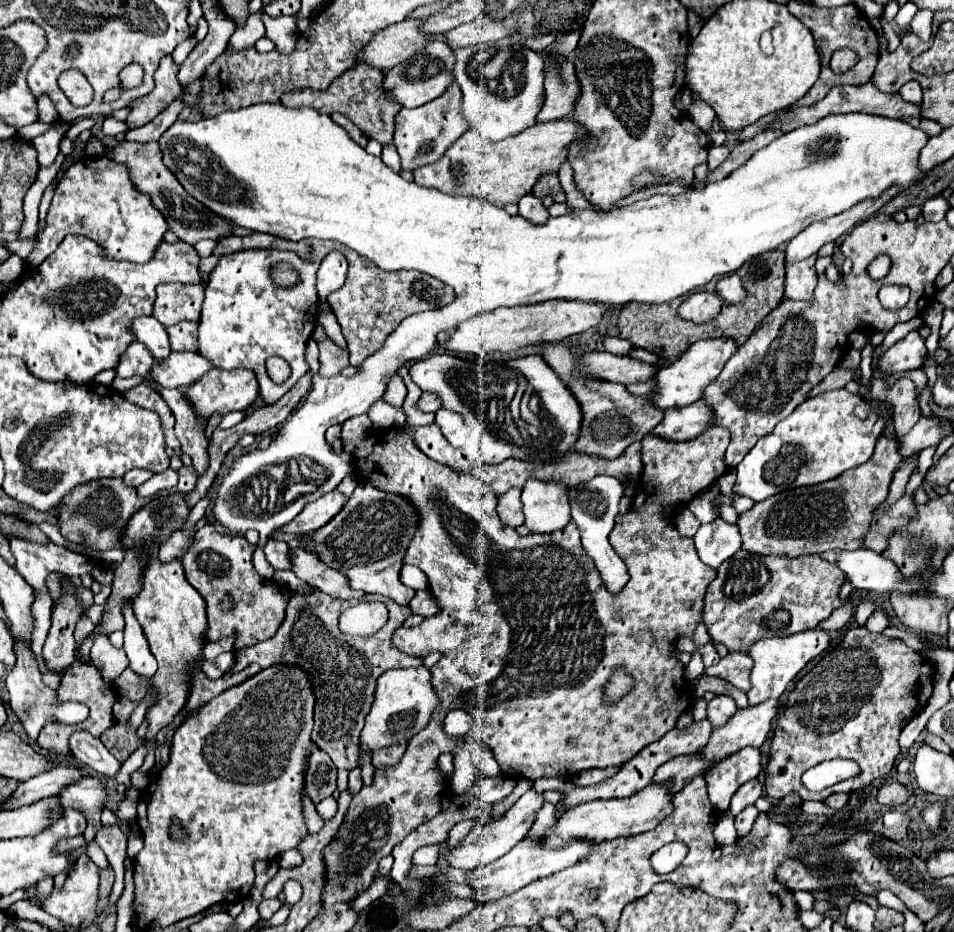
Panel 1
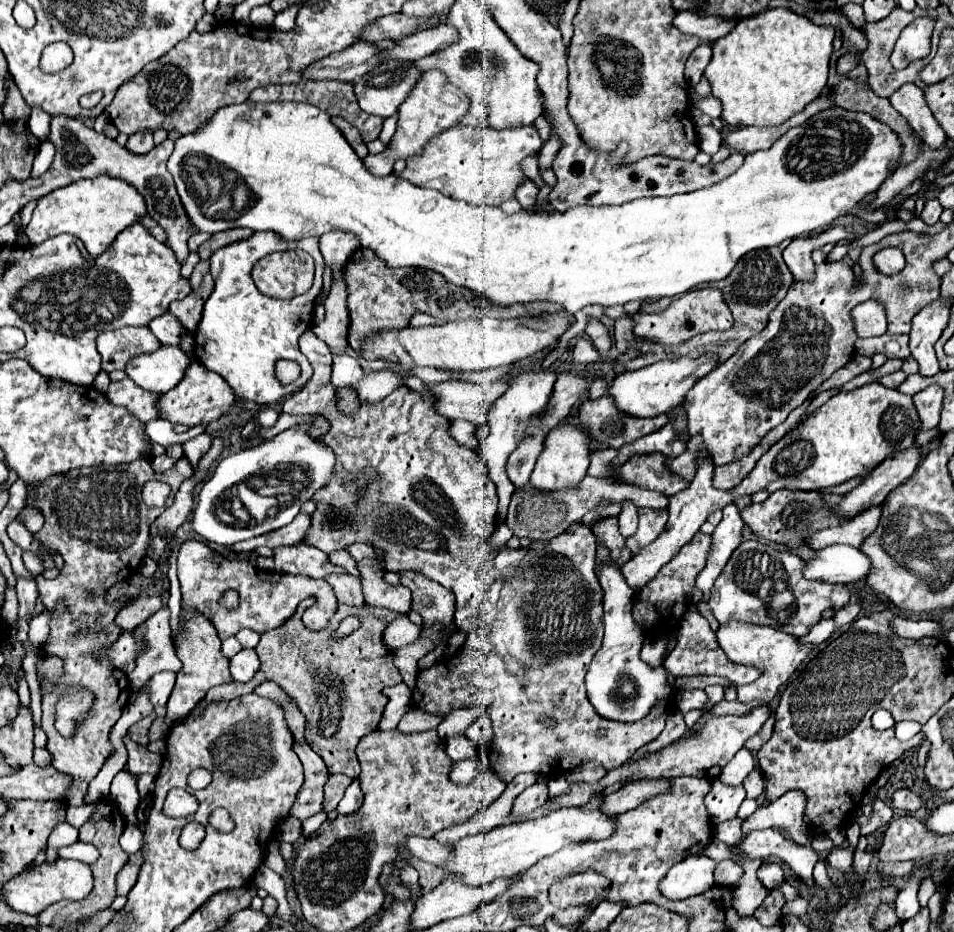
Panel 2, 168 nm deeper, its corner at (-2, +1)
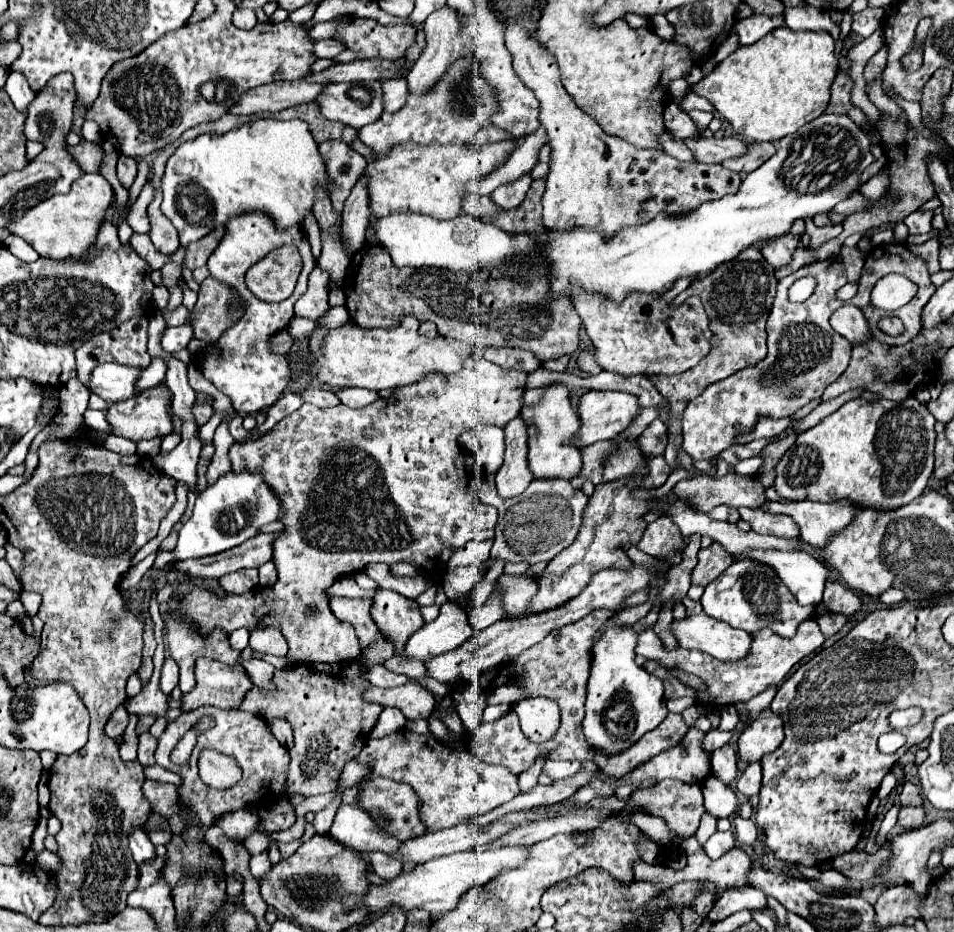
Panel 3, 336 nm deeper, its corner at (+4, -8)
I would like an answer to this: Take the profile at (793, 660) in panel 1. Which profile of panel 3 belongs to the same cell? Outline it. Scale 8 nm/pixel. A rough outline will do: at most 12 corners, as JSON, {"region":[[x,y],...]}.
{"region":[[705,613],[673,621],[681,647],[723,663],[751,651],[751,633]]}

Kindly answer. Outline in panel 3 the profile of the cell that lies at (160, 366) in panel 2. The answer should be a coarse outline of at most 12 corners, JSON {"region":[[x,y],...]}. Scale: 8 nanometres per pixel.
{"region":[[99,365],[89,389],[107,403],[135,397],[143,369]]}

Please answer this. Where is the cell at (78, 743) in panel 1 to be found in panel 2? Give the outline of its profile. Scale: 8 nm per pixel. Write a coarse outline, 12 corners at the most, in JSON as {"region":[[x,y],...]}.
{"region":[[129,772],[111,784],[111,800],[127,824],[137,826],[139,792]]}

